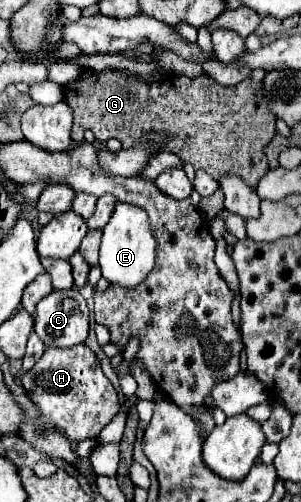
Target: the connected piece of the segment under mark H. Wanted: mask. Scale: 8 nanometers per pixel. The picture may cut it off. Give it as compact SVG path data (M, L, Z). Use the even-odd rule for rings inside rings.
M85 344L73 348L47 348L33 370L23 374L21 382L29 390L33 404L41 410L43 420L63 430L71 442L97 438L121 408L113 384L105 378L97 356Z

